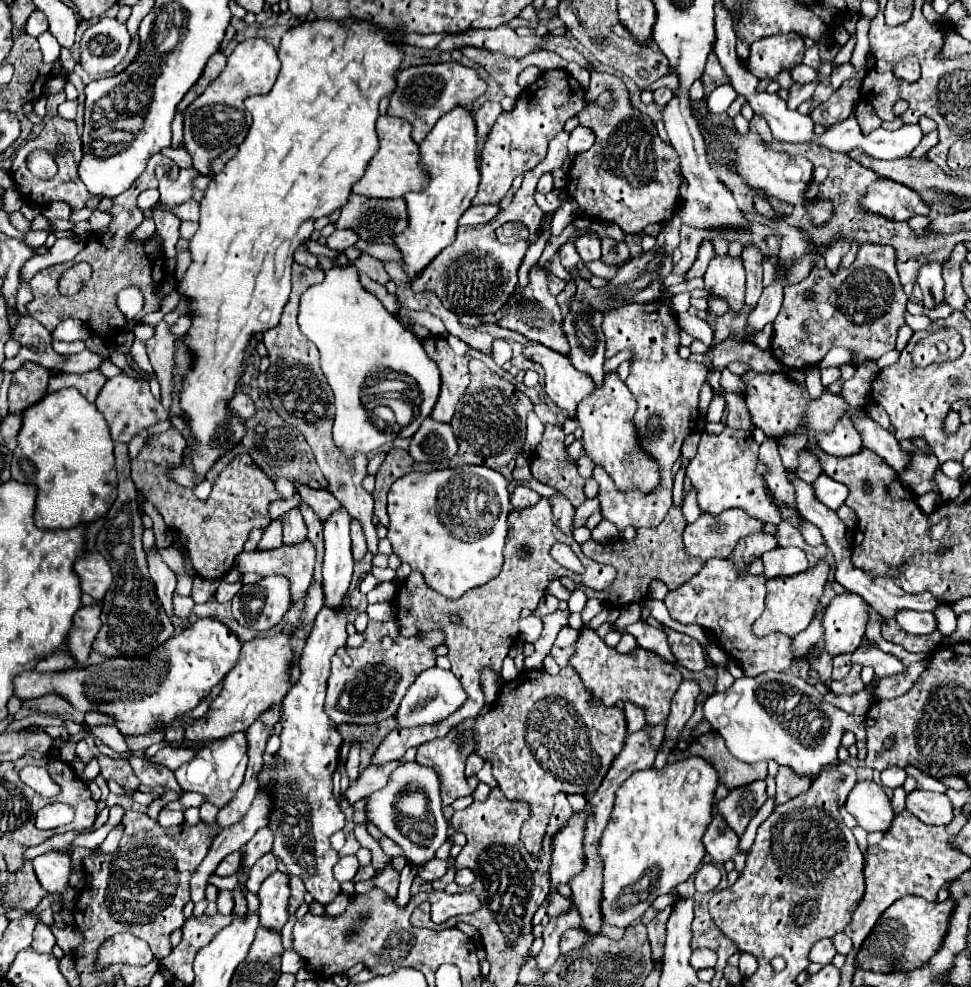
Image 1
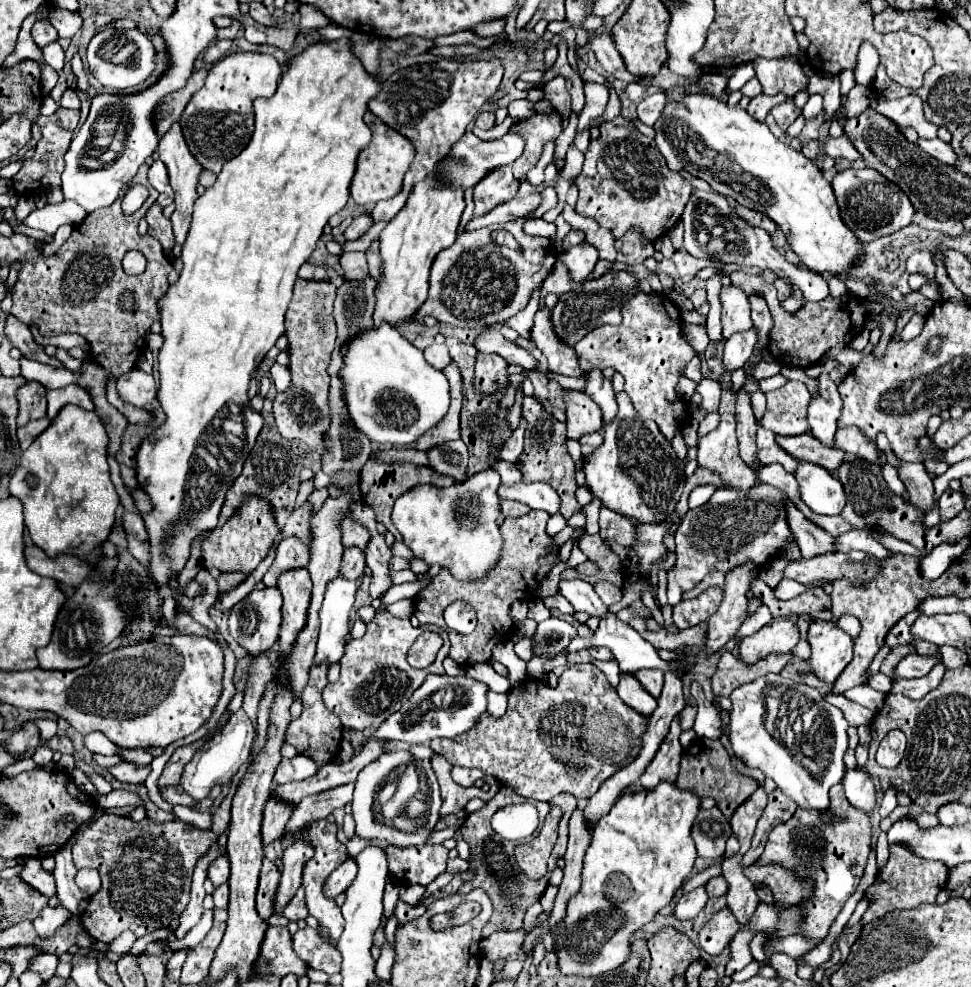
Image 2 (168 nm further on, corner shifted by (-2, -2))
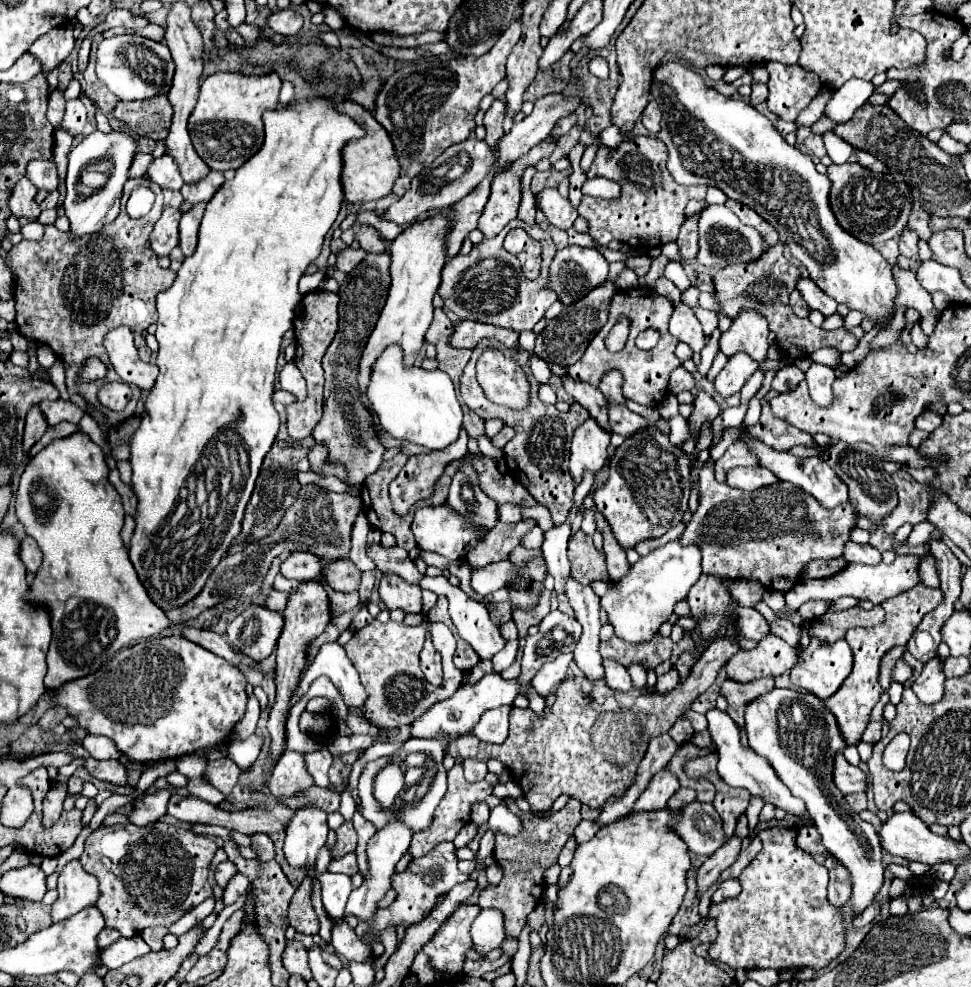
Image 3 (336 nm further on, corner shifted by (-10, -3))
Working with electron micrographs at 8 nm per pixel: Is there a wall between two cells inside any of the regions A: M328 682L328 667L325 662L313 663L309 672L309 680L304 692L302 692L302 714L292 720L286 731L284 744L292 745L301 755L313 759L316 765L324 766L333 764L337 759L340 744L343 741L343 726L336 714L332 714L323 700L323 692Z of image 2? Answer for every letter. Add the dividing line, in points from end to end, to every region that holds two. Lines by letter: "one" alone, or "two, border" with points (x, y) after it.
A: one

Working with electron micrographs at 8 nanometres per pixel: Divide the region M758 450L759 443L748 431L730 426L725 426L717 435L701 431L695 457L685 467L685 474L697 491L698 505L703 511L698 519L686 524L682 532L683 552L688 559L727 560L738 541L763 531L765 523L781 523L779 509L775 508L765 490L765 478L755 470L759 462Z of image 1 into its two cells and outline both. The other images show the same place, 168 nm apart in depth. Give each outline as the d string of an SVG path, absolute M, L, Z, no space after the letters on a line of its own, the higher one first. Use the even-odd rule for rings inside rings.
M725 426L720 434L701 431L695 457L691 458L685 474L692 481L697 491L697 500L700 510L718 516L726 509L742 508L752 517L764 520L765 523L778 525L781 523L779 509L770 501L765 490L765 478L759 476L755 470L758 458L759 443L756 443L752 433Z
M742 508L726 509L719 513L718 516L703 512L698 519L686 524L682 532L684 555L688 559L699 558L699 560L704 560L704 562L712 558L727 560L731 558L738 541L753 533L763 531L764 524L764 520L752 517Z

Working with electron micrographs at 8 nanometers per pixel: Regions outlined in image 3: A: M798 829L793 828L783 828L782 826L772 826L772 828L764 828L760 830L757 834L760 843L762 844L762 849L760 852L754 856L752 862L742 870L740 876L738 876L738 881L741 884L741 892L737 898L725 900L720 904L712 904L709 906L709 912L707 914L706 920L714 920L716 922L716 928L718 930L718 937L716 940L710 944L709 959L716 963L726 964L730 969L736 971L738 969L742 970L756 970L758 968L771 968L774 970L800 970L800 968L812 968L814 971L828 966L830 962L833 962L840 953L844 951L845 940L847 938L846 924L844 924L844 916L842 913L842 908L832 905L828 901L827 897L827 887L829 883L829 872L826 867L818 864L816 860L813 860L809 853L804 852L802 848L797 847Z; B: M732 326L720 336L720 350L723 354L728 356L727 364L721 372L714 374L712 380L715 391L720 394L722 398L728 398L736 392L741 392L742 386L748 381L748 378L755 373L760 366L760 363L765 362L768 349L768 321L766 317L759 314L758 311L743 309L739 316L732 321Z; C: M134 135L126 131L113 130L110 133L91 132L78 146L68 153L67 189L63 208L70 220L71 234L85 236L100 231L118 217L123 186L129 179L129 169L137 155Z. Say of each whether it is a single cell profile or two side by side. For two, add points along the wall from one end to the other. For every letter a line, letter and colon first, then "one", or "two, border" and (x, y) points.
A: one
B: two, border (728, 358), (734, 353), (741, 351), (759, 363)
C: one

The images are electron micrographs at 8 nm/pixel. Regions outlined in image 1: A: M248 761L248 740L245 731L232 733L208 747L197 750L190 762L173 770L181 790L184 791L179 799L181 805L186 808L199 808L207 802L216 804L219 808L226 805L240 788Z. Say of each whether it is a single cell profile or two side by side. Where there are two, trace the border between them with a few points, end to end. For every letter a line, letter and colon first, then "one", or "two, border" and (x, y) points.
A: two, border (184, 792), (199, 792), (205, 796), (207, 801)

